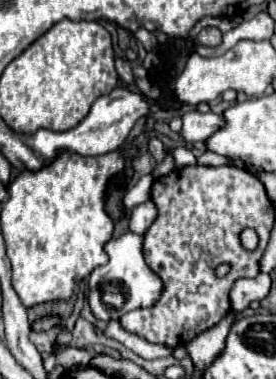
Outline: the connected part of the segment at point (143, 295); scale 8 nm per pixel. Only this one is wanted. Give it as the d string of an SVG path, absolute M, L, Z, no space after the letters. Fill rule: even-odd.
M125 233L121 237L113 237L105 245L105 251L109 255L109 263L103 267L97 267L89 279L89 305L93 315L97 319L109 321L109 319L119 319L127 311L133 311L139 307L151 307L159 299L163 287L161 287L161 279L143 261L143 237L137 233ZM107 293L121 295L123 303L119 307L105 303L103 297Z

